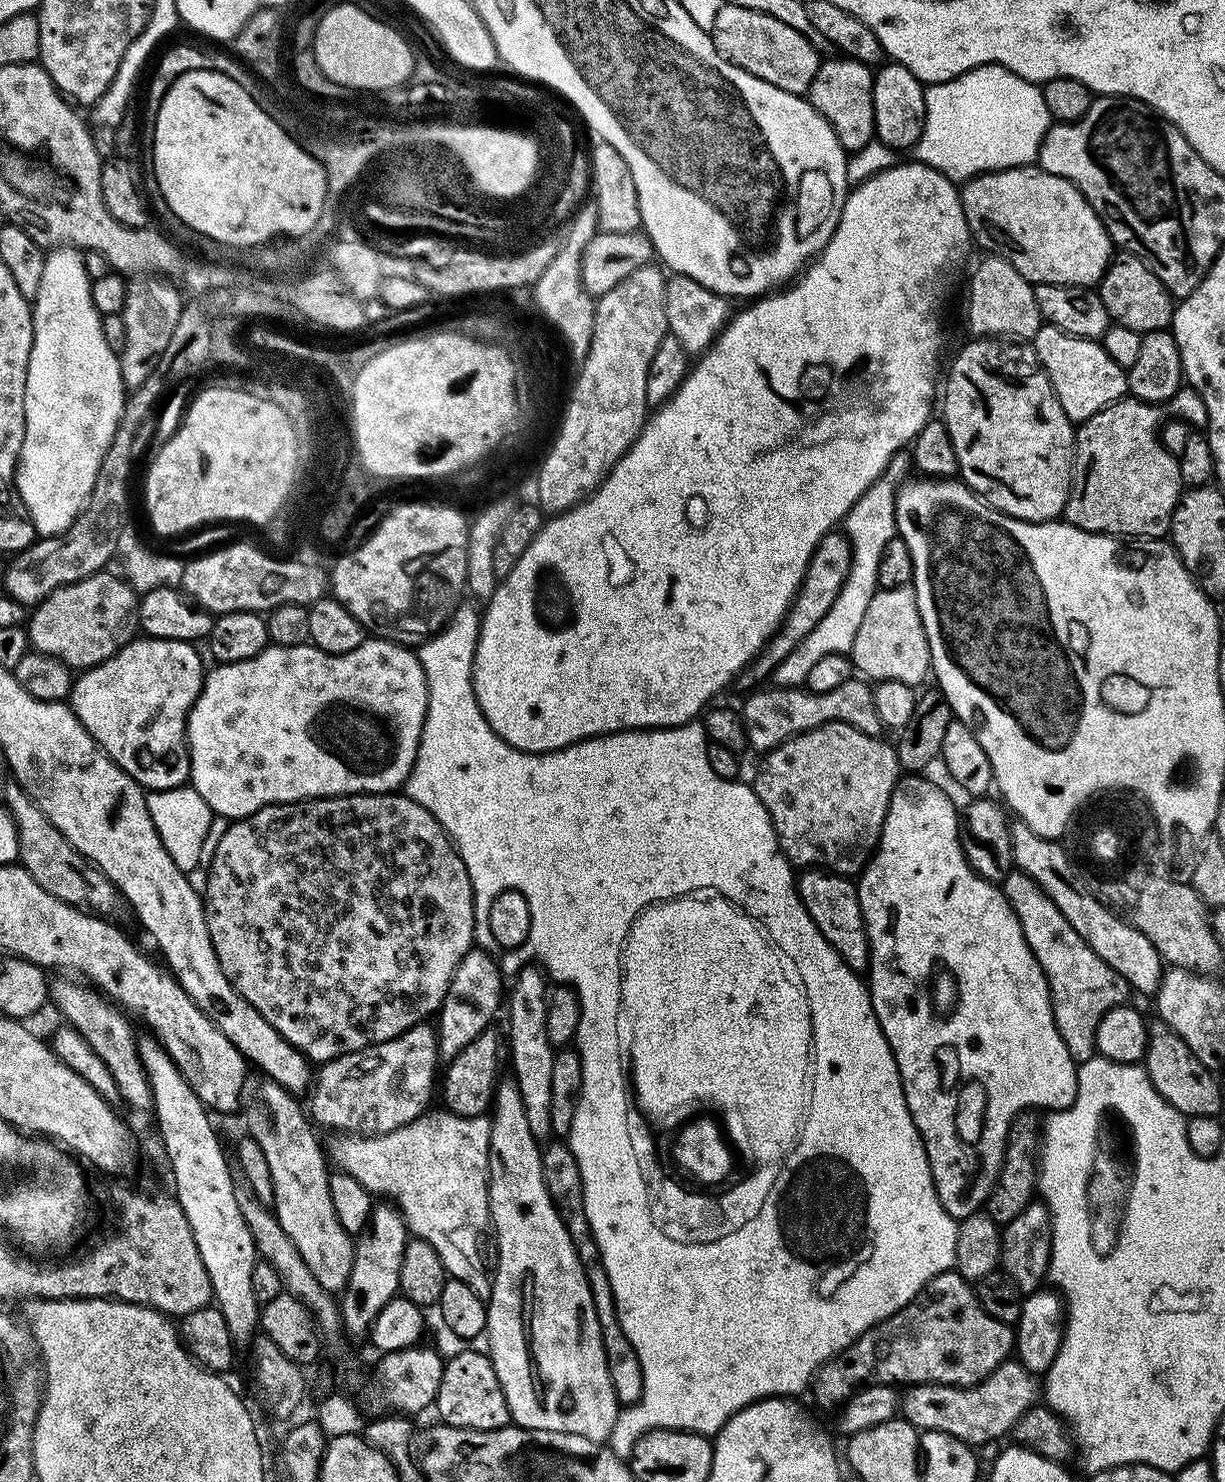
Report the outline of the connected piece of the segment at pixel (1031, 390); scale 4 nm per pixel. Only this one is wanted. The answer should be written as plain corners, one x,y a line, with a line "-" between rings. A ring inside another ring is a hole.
972,338
952,360
948,381
943,381
942,419
958,458
958,476
989,508
1016,520
1047,524
1061,515
1072,489
1076,434
1074,421
1066,418
1062,402
1054,394
1048,376
1036,359
1033,345
1008,338

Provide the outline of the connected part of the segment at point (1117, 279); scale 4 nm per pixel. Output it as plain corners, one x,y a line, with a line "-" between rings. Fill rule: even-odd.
1121,251
1113,255
1112,263
1108,265
1106,274
1100,279
1098,291
1102,298
1102,306
1106,306
1109,321
1126,326
1126,330
1138,333
1162,331
1172,322
1174,297
1168,287
1150,270
1146,262
1136,256

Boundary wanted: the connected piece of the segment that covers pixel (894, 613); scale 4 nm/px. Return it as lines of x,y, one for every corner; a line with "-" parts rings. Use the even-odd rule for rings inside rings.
915,587
885,588
870,598
870,607
862,618
862,626
858,626
850,659
853,669
872,682
889,680
919,686
927,676
929,679
932,659
926,630
918,614

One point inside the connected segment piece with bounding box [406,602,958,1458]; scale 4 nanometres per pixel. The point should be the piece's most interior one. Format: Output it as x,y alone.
744,1253

